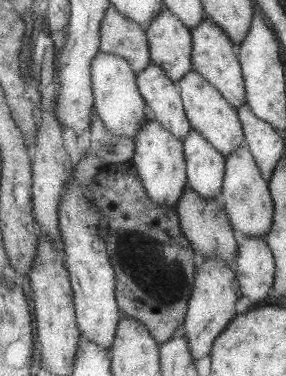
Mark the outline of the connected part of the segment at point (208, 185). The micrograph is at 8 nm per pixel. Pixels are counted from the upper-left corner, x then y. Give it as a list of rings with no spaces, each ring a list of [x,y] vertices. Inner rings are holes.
[[[193,127],[183,139],[183,145],[189,187],[203,199],[219,198],[225,177],[225,157]]]

